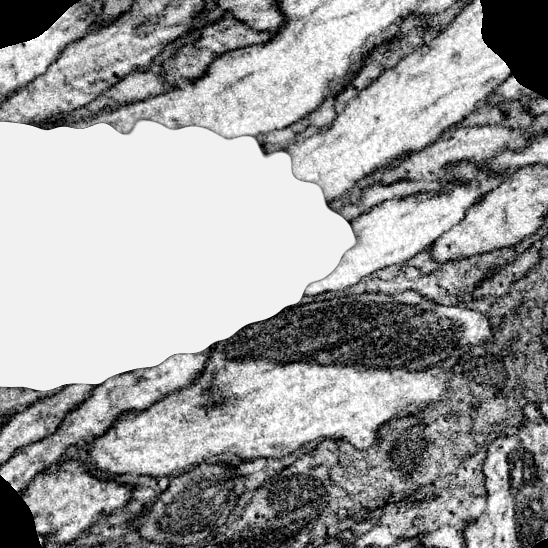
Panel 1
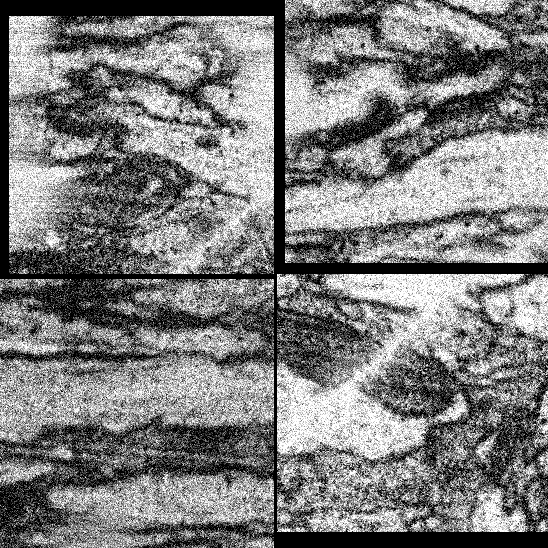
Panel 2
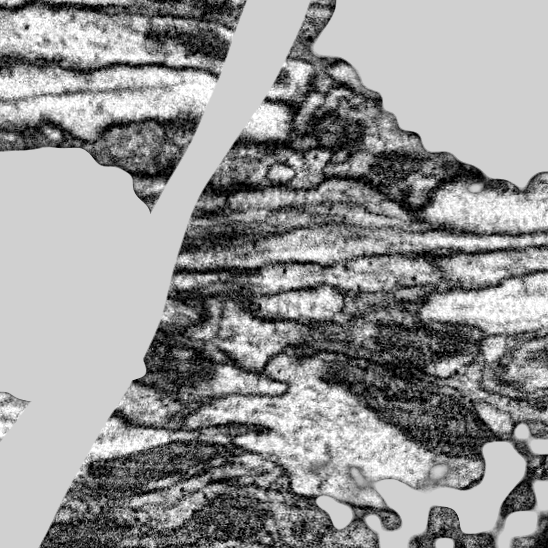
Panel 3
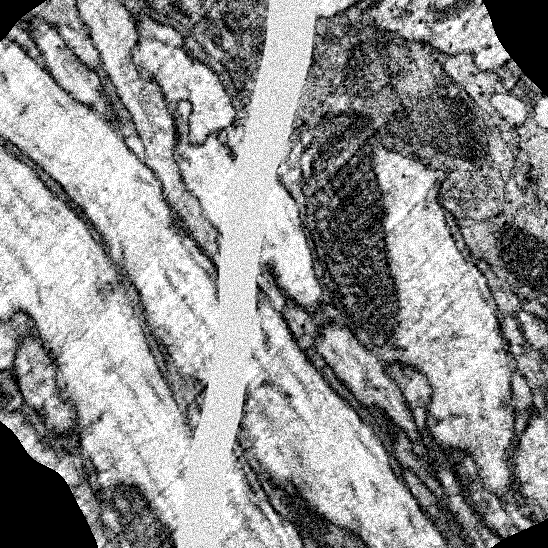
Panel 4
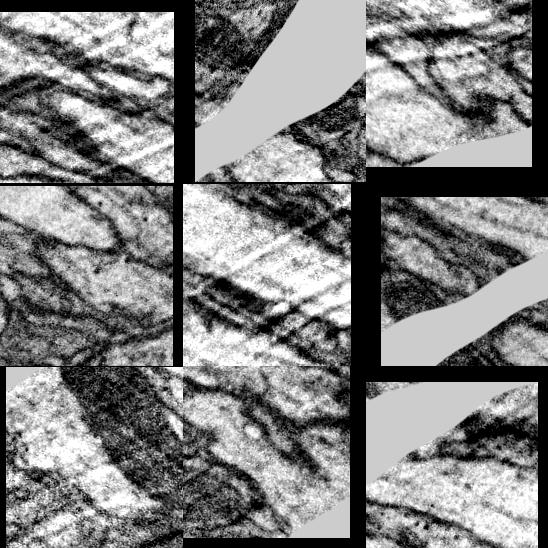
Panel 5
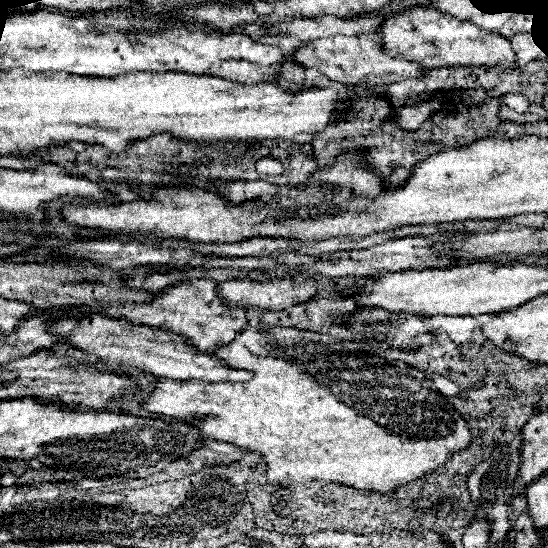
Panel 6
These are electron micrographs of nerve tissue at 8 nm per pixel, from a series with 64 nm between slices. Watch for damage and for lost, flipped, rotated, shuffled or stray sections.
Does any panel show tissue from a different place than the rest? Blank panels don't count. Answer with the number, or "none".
none

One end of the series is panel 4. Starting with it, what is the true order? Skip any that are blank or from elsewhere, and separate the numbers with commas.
4, 1, 5, 2, 6, 3

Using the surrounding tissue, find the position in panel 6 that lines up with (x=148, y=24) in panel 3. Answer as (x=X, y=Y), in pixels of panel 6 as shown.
(x=166, y=34)

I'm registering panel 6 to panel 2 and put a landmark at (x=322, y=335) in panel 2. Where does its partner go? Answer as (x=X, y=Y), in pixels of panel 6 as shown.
(x=325, y=346)

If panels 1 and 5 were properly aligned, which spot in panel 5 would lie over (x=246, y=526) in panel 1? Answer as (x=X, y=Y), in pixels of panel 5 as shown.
(x=236, y=14)

